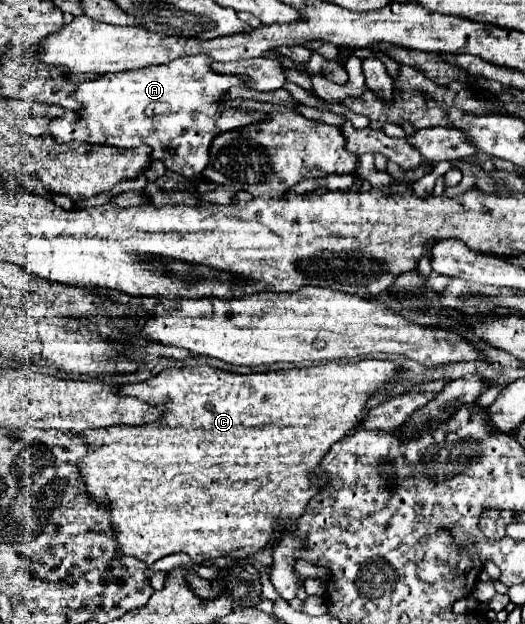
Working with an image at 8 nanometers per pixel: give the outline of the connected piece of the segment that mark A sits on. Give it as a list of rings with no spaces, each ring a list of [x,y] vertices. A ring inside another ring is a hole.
[[[197,54],[177,58],[161,66],[149,66],[81,82],[77,84],[75,92],[75,100],[83,104],[79,110],[79,124],[78,120],[69,122],[63,118],[53,119],[49,123],[51,136],[57,143],[78,141],[119,148],[133,148],[145,142],[153,148],[153,160],[161,160],[167,170],[193,180],[205,170],[209,162],[209,146],[215,136],[265,118],[261,112],[223,106],[231,90],[231,76],[213,72],[211,64],[213,60],[209,60],[209,56]],[[87,132],[91,133],[91,140],[85,140]]]

